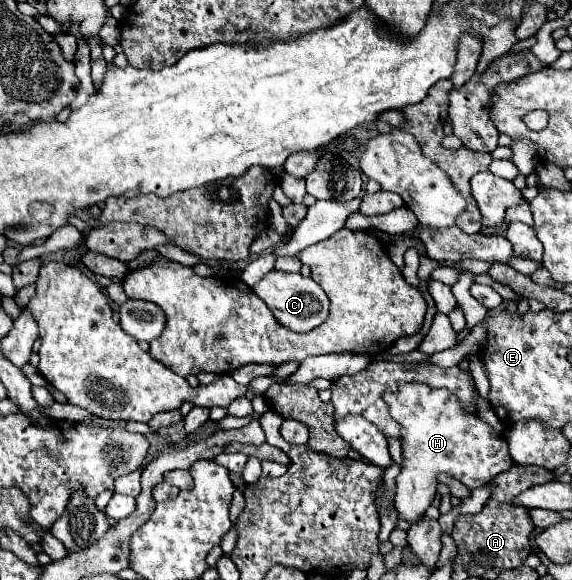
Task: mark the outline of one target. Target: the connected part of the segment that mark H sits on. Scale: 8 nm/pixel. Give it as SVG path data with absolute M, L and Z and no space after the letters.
M402 383L398 393L384 393L384 401L390 407L390 415L402 425L402 469L400 475L396 477L396 511L402 521L414 525L426 509L434 501L436 493L436 475L440 471L452 475L454 479L462 481L466 487L482 487L490 483L496 475L508 471L514 461L510 457L506 439L496 435L488 423L484 423L478 415L468 415L462 413L458 399L448 391L448 389L432 389L422 383Z

